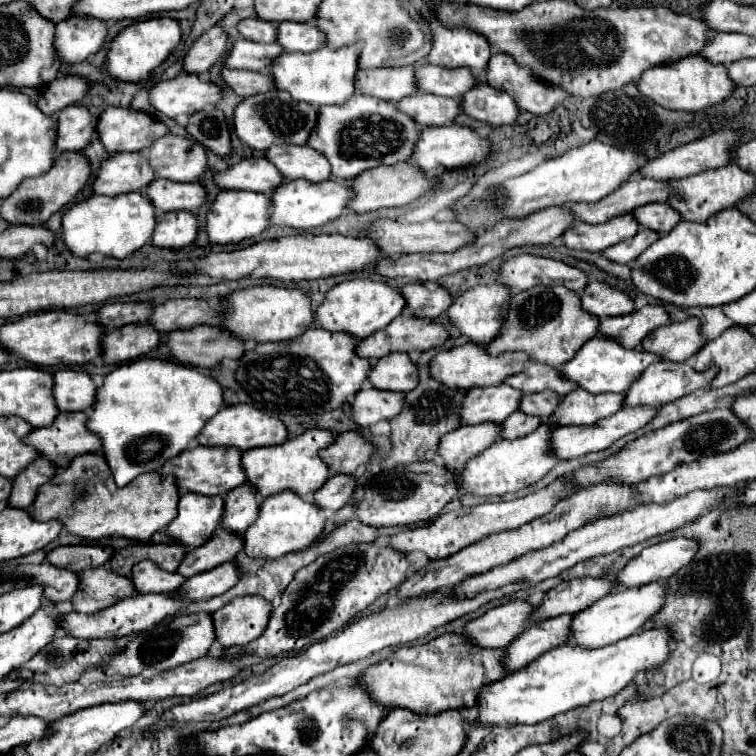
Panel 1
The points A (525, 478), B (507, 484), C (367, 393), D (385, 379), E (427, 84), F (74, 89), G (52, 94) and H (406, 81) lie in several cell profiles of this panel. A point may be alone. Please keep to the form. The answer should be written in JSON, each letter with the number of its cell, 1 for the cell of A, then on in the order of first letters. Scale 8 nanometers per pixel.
{"A":1,"B":1,"C":2,"D":3,"E":4,"F":5,"G":5,"H":6}

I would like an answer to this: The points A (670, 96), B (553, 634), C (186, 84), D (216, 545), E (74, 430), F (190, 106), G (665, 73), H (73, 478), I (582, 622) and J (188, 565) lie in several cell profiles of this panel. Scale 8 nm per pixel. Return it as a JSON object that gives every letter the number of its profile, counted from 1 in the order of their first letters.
{"A":1,"B":2,"C":3,"D":4,"E":5,"F":3,"G":1,"H":6,"I":7,"J":4}

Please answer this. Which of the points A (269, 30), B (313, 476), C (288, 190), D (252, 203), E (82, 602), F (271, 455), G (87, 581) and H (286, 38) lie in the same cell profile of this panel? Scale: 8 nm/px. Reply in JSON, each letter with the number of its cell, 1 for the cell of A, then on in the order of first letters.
{"A":1,"B":2,"C":3,"D":4,"E":5,"F":2,"G":5,"H":6}

